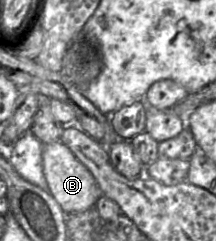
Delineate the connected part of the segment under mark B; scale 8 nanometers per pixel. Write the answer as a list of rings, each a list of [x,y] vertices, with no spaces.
[[[42,99],[42,104],[34,117],[30,130],[43,143],[42,163],[47,189],[65,214],[70,215],[95,207],[102,193],[88,168],[76,158],[66,145],[60,142],[64,127],[54,117],[49,99]]]

